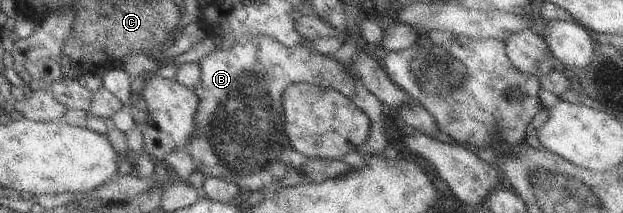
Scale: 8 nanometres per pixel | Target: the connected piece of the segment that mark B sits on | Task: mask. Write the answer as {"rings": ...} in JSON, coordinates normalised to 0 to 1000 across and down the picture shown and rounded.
{"rings":[[[424,164],[380,174],[369,235],[356,216],[348,221],[321,282],[319,305],[323,371],[315,394],[315,413],[310,413],[319,460],[315,545],[311,545],[315,610],[305,648],[305,671],[270,714],[260,751],[266,784],[283,808],[292,859],[302,859],[310,808],[321,808],[329,836],[356,836],[356,845],[376,854],[401,911],[408,892],[424,892],[429,864],[449,859],[467,789],[465,723],[470,704],[457,620],[453,516],[459,413],[469,390],[496,385],[514,413],[547,432],[560,465],[573,446],[575,385],[549,296],[490,207],[461,221],[443,183]]]}

